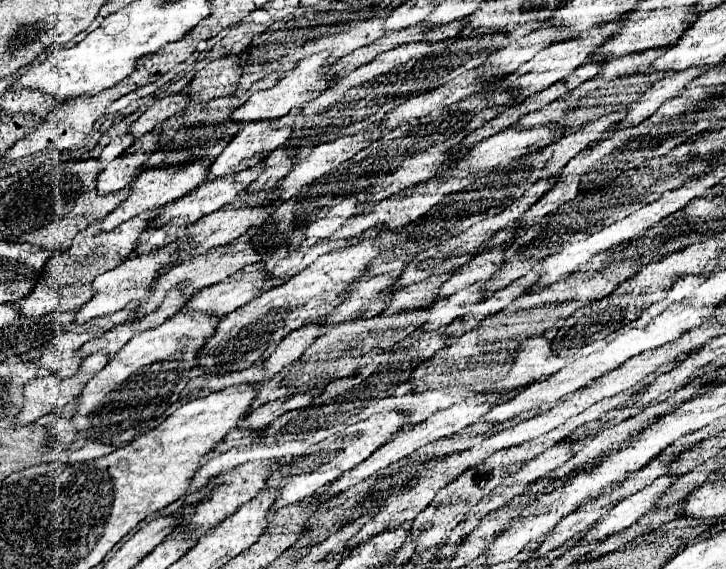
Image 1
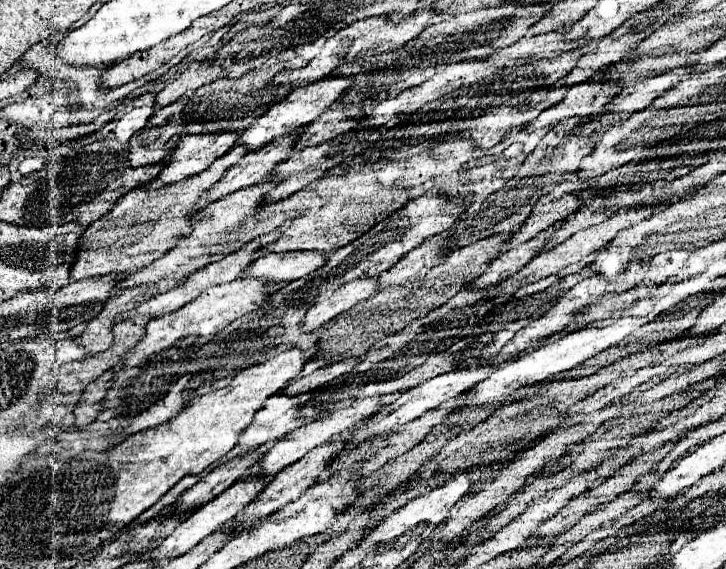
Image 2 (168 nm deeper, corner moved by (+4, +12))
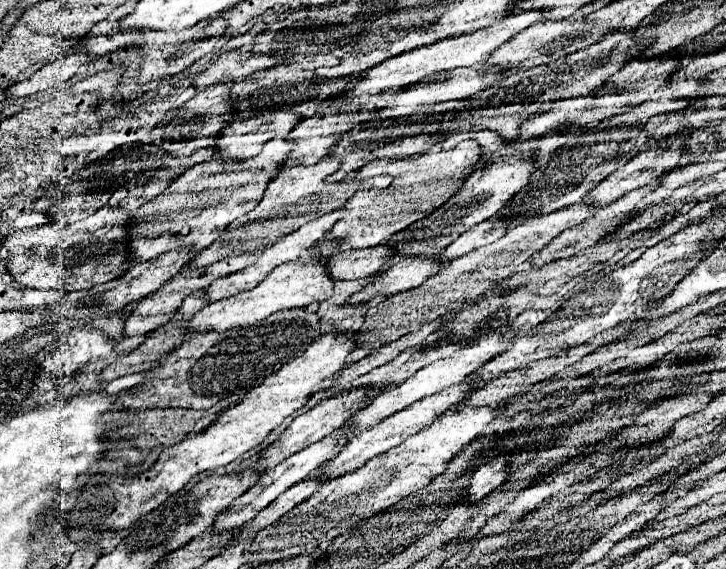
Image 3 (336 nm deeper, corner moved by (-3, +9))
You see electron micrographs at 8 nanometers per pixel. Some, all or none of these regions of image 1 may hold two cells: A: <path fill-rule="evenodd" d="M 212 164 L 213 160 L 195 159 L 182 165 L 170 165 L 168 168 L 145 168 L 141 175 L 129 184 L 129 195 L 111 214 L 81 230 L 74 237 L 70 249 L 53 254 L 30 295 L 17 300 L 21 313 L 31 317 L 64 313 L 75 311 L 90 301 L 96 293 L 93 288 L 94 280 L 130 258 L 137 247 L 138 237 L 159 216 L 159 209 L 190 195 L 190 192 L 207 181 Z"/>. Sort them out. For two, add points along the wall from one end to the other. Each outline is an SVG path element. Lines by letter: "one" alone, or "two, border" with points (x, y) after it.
A: two, border (158, 211), (150, 209), (140, 212), (108, 230), (101, 226), (101, 221)

